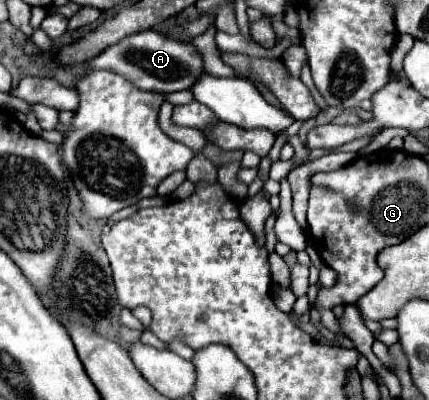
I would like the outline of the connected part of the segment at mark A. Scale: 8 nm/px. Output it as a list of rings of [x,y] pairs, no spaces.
[[[154,30],[130,34],[130,36],[122,38],[120,42],[108,46],[102,54],[98,54],[98,58],[92,60],[92,68],[112,70],[112,72],[124,76],[126,80],[130,80],[140,90],[162,92],[162,94],[190,88],[204,70],[202,56],[198,54],[198,50],[194,50],[194,46],[190,46],[186,42],[178,42],[174,38],[168,38],[162,32],[154,32]]]

